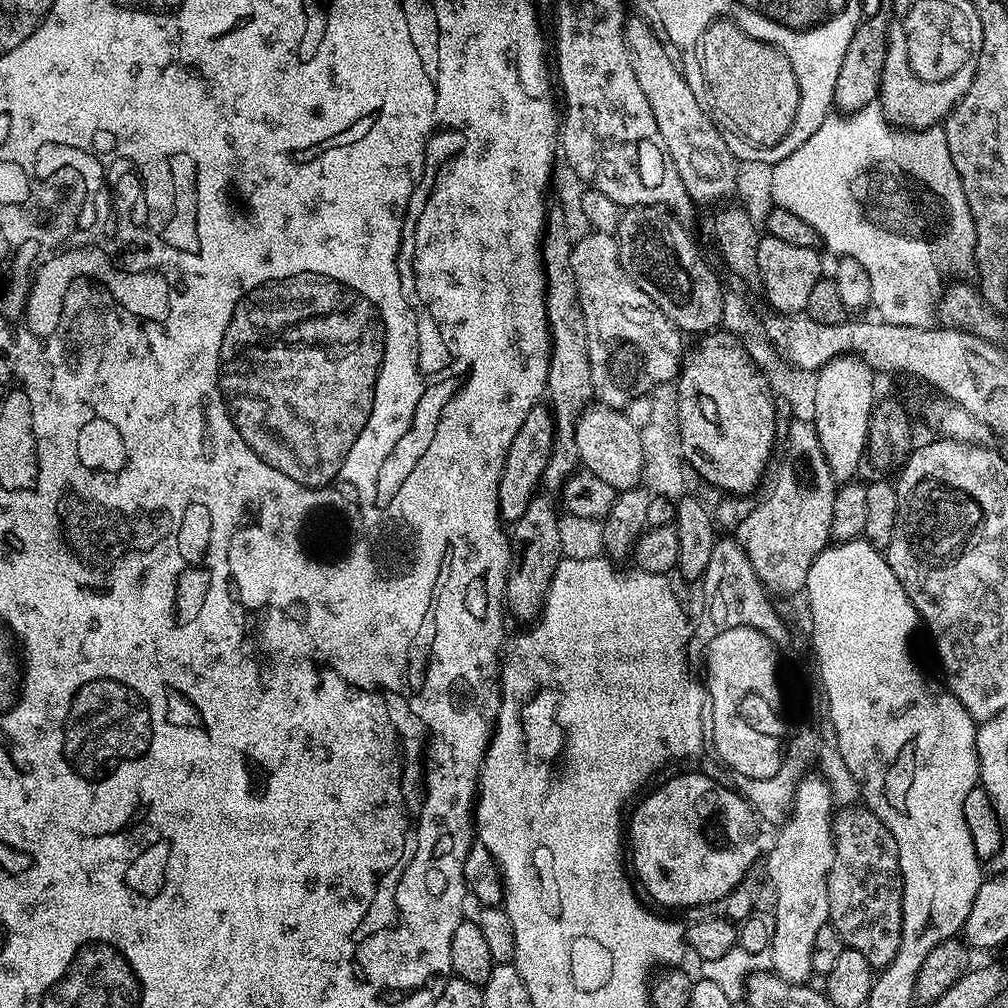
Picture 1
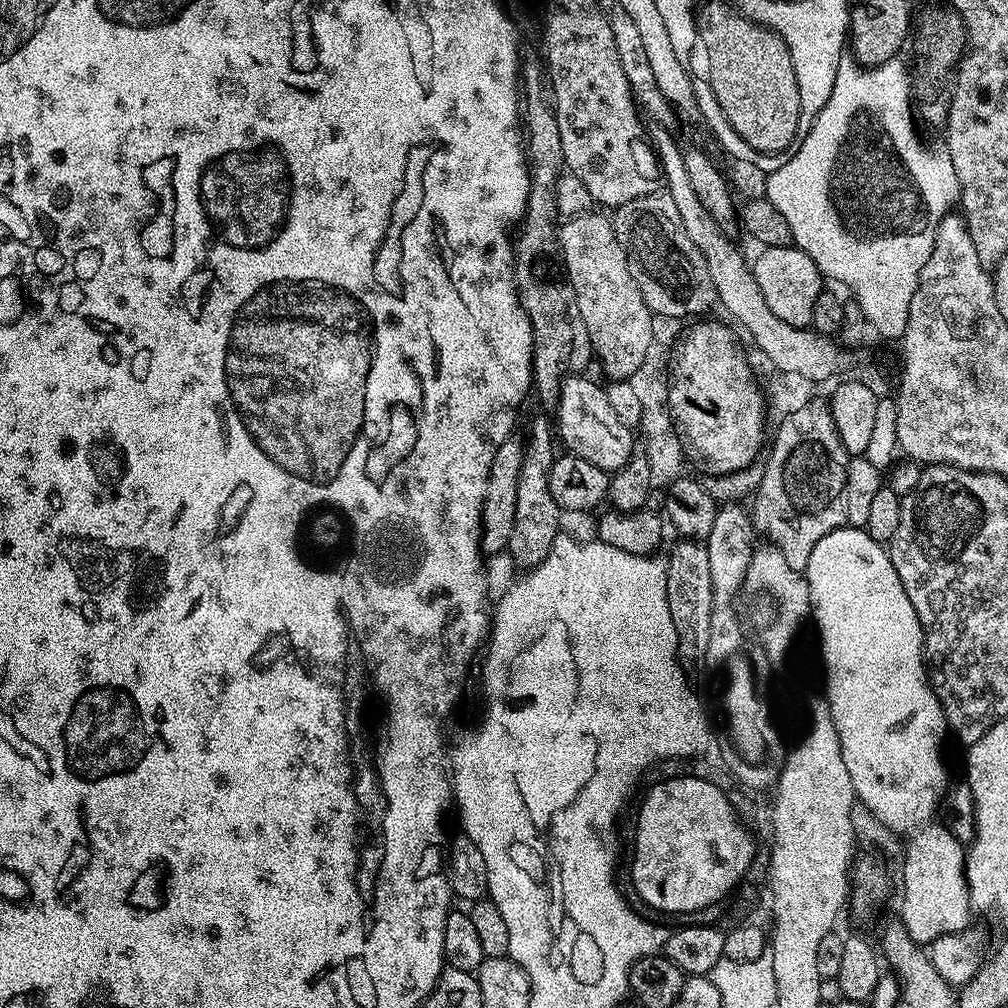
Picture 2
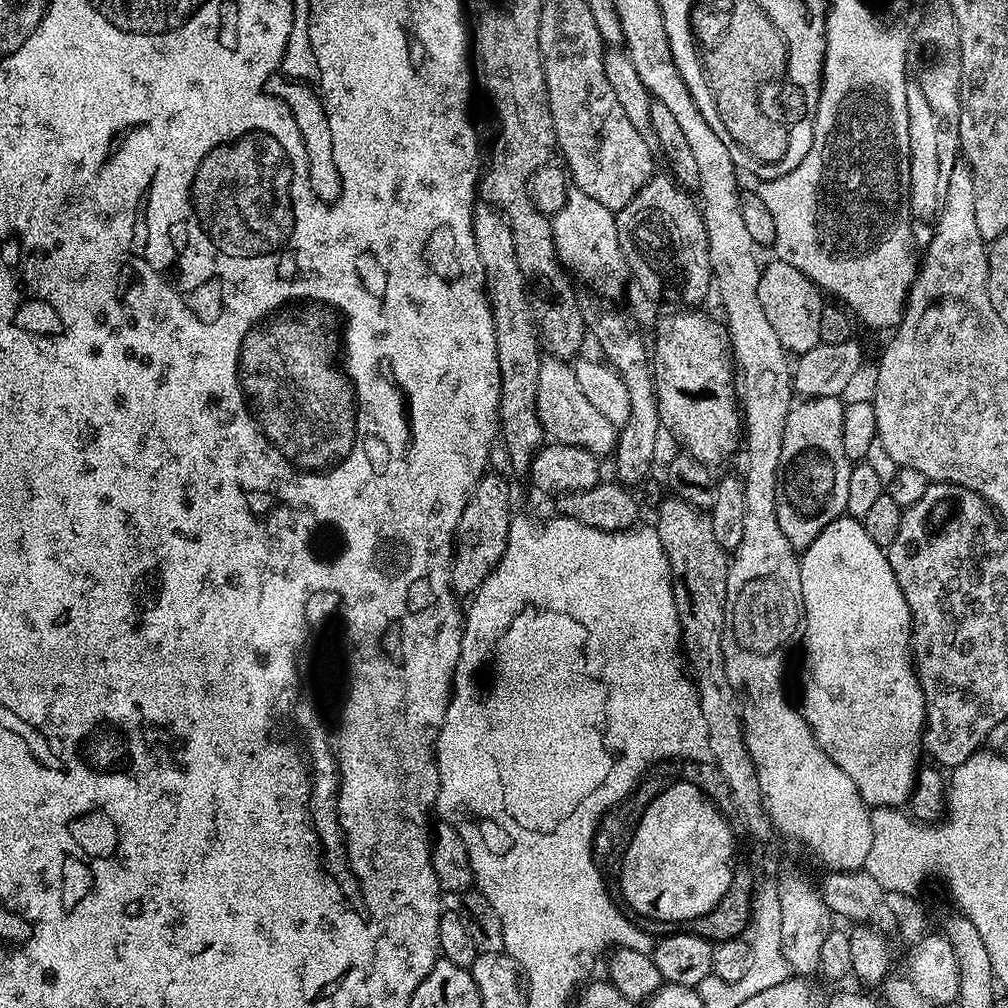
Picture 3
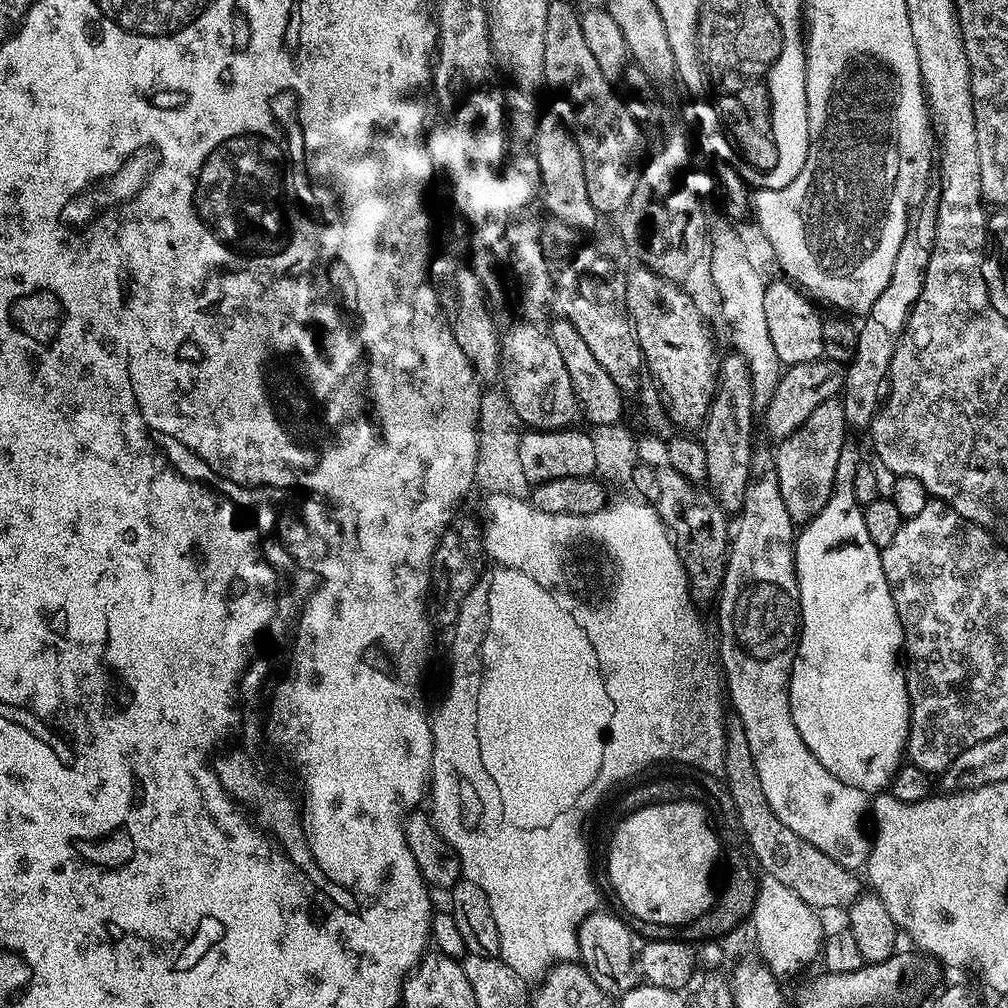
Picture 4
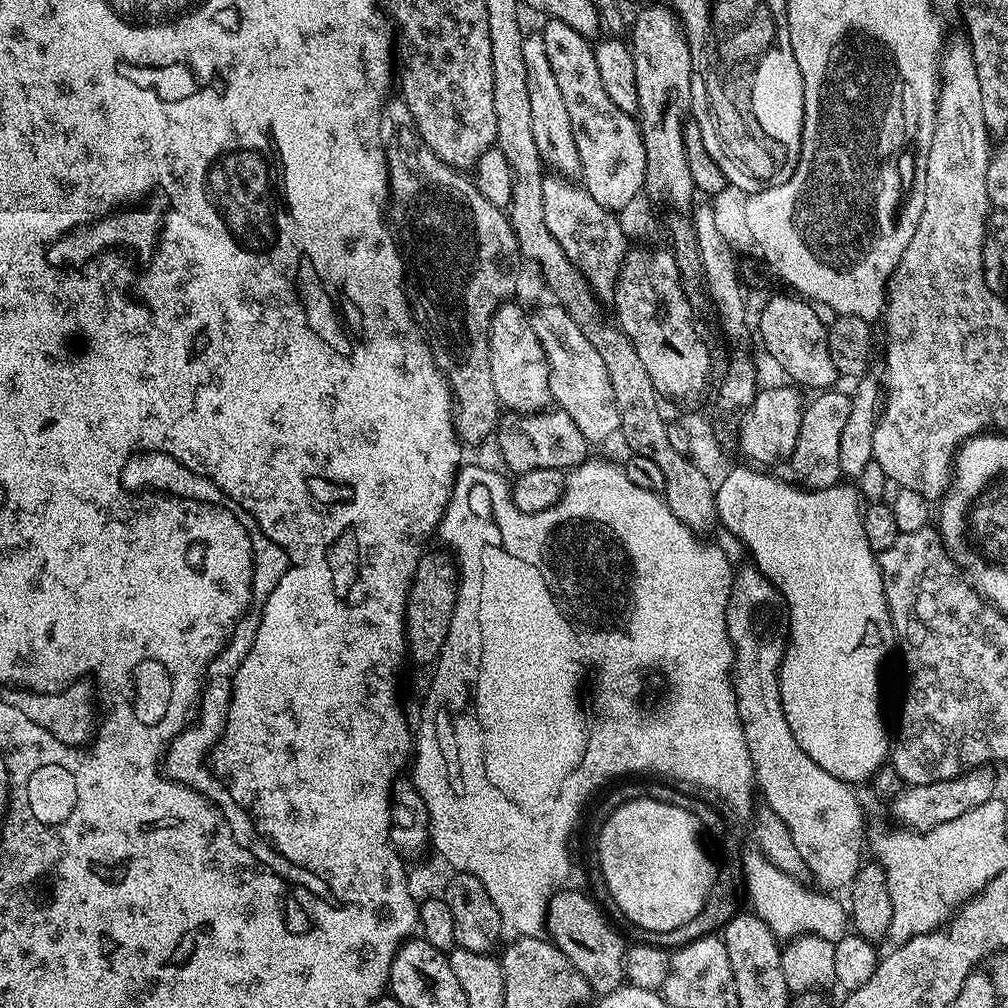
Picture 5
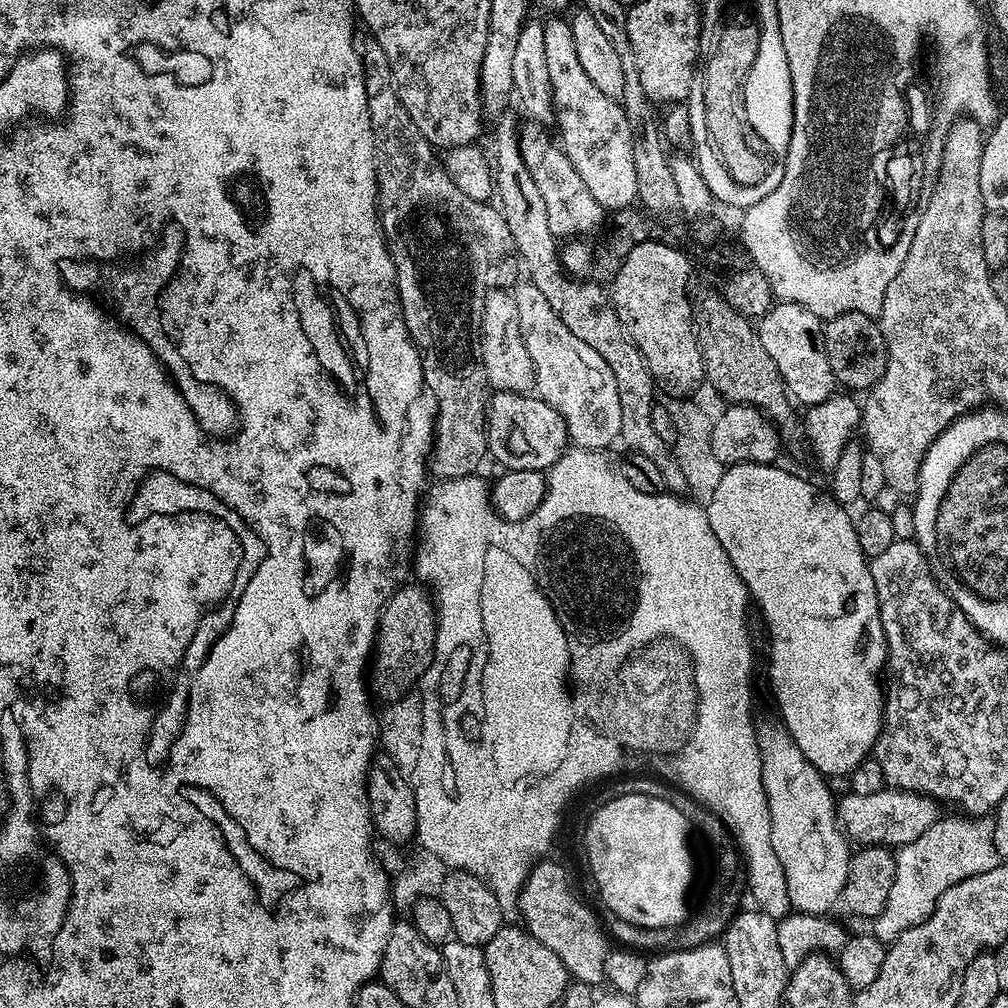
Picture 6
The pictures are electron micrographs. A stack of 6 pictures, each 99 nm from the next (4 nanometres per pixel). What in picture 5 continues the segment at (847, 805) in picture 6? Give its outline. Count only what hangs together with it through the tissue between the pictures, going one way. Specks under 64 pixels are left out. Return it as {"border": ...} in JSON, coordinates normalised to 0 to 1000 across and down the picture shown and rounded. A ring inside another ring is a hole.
{"border":[[[975,761],[962,762],[954,767],[935,776],[922,778],[906,778],[898,781],[884,795],[885,810],[890,818],[907,825],[918,825],[942,812],[950,812],[950,808],[958,808],[958,804],[966,804],[966,800],[974,800],[974,796],[985,793],[989,789],[988,778],[984,770]]]}

